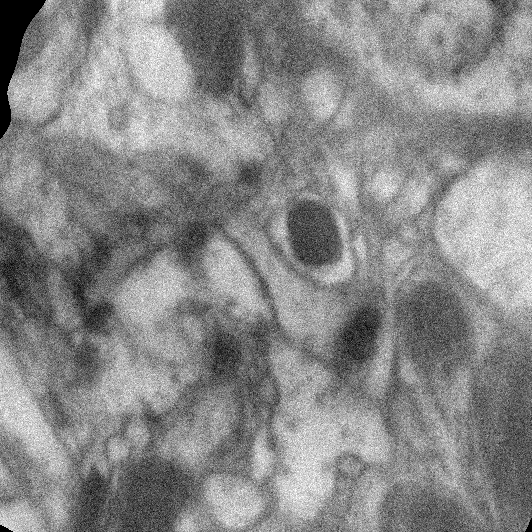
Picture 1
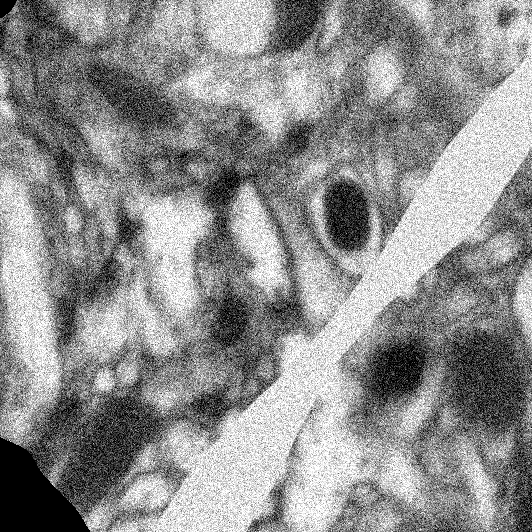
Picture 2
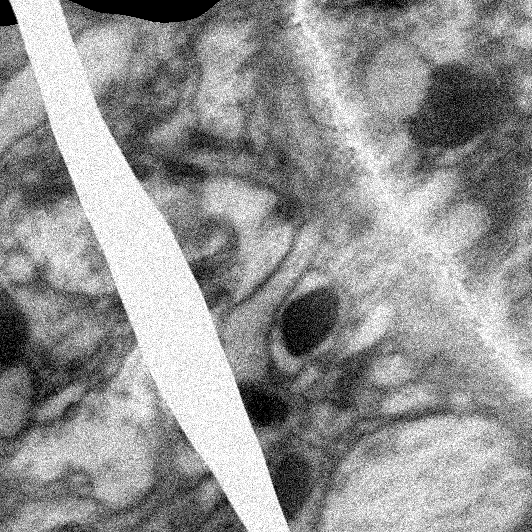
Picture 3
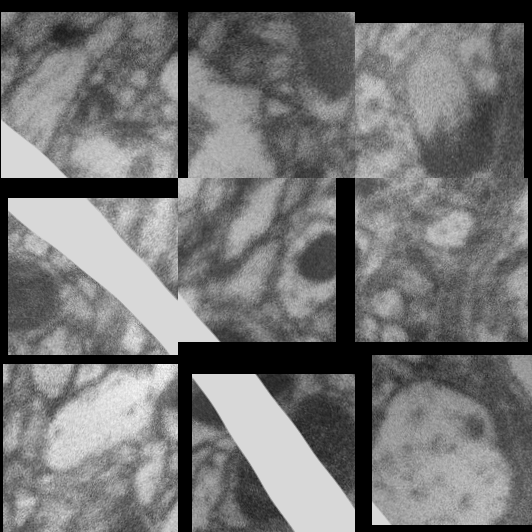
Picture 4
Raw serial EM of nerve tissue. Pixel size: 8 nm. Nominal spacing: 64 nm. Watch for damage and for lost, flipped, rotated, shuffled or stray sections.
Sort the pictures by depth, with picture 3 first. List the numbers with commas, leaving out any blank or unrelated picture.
3, 1, 2, 4

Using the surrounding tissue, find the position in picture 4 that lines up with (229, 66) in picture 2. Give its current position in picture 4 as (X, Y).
(398, 110)

